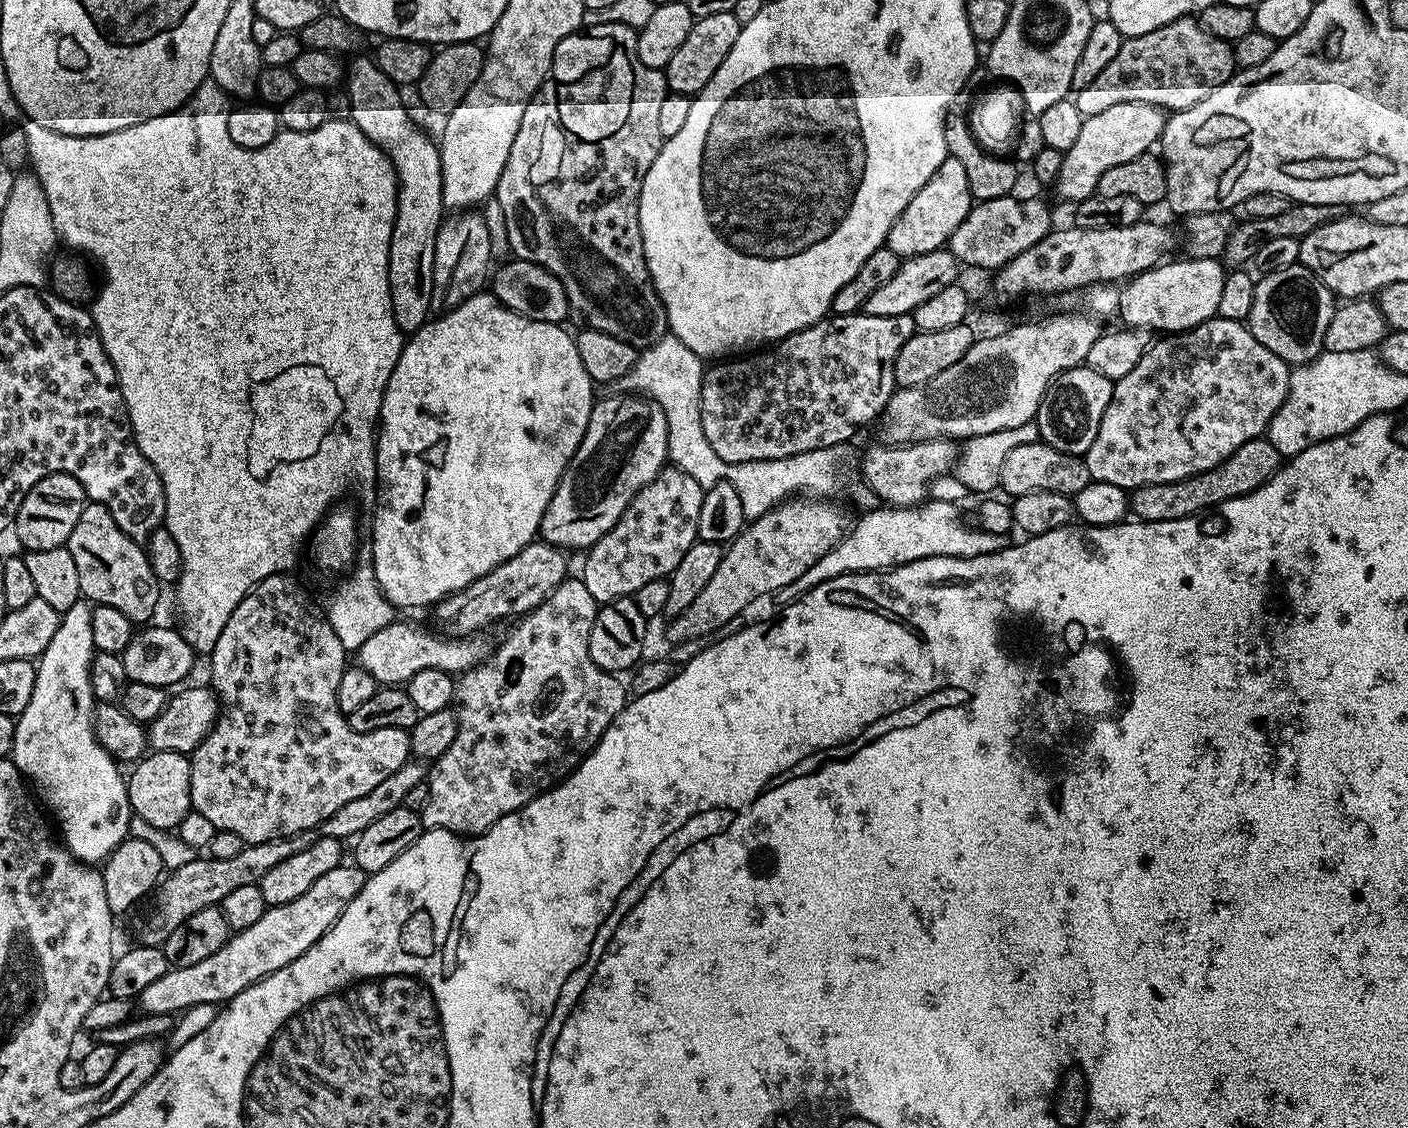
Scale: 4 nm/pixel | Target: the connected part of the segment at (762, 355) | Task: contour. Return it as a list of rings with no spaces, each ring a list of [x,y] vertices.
[[[832,314],[790,334],[775,346],[713,363],[704,373],[700,395],[706,442],[710,442],[710,446],[714,446],[714,454],[728,464],[790,458],[794,454],[806,454],[806,450],[822,450],[835,444],[849,443],[859,428],[866,427],[887,408],[892,393],[897,391],[894,358],[898,358],[898,350],[902,350],[903,344],[916,332],[914,318],[910,314]]]

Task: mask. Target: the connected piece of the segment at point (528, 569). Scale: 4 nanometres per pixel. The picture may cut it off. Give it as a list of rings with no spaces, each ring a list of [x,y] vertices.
[[[537,538],[526,545],[514,558],[502,562],[502,566],[494,566],[490,574],[482,574],[470,586],[458,590],[435,605],[434,613],[438,621],[454,628],[457,636],[471,636],[479,633],[479,628],[500,620],[503,616],[519,618],[525,612],[533,612],[558,585],[569,575],[569,553],[553,544],[546,544]]]

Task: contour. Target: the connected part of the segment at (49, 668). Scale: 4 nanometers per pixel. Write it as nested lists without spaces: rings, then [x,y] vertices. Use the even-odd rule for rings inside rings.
[[[81,602],[78,604],[75,604],[74,606],[70,606],[70,610],[66,610],[63,612],[60,618],[60,625],[58,626],[58,630],[54,634],[54,638],[50,638],[50,646],[46,646],[46,650],[44,651],[43,654],[41,654],[40,657],[38,657],[38,663],[36,664],[36,677],[34,678],[34,694],[30,694],[30,702],[26,702],[26,710],[22,710],[20,712],[20,715],[15,717],[15,722],[16,722],[16,729],[14,730],[14,746],[12,747],[12,755],[10,757],[11,761],[13,764],[16,765],[16,769],[20,771],[21,777],[29,785],[32,784],[34,787],[36,787],[36,792],[38,795],[41,796],[42,799],[44,799],[44,804],[43,807],[47,809],[46,807],[49,808],[50,811],[52,811],[52,816],[54,819],[56,819],[56,824],[55,827],[58,829],[60,827],[60,832],[64,837],[62,837],[62,843],[65,848],[68,849],[69,852],[72,853],[73,856],[76,857],[77,860],[81,860],[83,864],[90,864],[93,866],[99,865],[101,862],[105,861],[108,859],[108,855],[115,850],[119,844],[126,839],[126,837],[129,835],[130,829],[132,827],[132,821],[134,819],[134,813],[132,811],[132,807],[130,806],[130,798],[128,797],[128,781],[126,779],[125,773],[120,773],[122,771],[121,765],[116,761],[114,757],[112,757],[111,754],[109,754],[102,745],[98,742],[98,738],[96,737],[96,727],[92,724],[92,713],[95,712],[96,706],[97,706],[97,699],[96,696],[92,693],[92,686],[90,684],[90,666],[92,665],[92,660],[96,656],[96,647],[94,646],[94,633],[90,631],[90,618],[92,617],[92,608],[89,607],[87,603]]]

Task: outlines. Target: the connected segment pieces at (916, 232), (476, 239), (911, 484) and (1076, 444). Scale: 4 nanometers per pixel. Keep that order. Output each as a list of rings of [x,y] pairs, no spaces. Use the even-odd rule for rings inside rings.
[[[946,157],[942,166],[934,170],[930,182],[926,182],[926,186],[922,186],[922,190],[918,190],[918,194],[910,198],[906,210],[902,210],[894,226],[890,226],[886,247],[894,250],[894,254],[902,258],[930,254],[934,250],[945,247],[954,230],[962,226],[962,218],[966,218],[973,203],[965,168],[958,162],[958,158]]]
[[[464,210],[459,214],[449,215],[440,225],[434,250],[434,294],[430,298],[432,312],[449,312],[475,296],[485,287],[493,264],[489,231],[486,230],[486,222],[483,221],[481,213],[476,210]]]
[[[929,438],[917,440],[910,444],[883,442],[876,444],[862,456],[862,480],[872,487],[876,496],[881,496],[885,505],[893,508],[914,508],[929,499],[928,487],[939,476],[953,471],[958,448],[947,438]]]
[[[1087,366],[1066,368],[1062,374],[1055,376],[1036,411],[1040,440],[1054,446],[1054,450],[1083,457],[1090,446],[1094,446],[1094,438],[1098,438],[1098,426],[1112,397],[1113,383],[1106,374],[1098,374],[1098,370]]]

